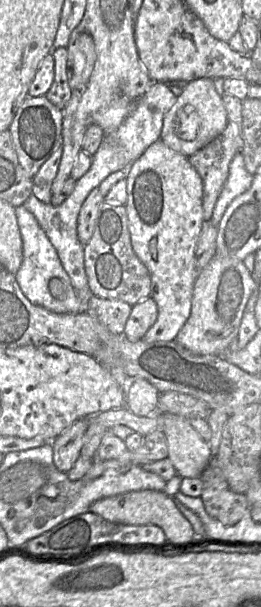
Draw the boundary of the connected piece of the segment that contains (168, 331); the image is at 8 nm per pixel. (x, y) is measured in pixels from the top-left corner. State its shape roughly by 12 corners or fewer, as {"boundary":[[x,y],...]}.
{"boundary":[[162,140],[128,168],[131,244],[158,315],[142,340],[190,316],[203,181]]}

